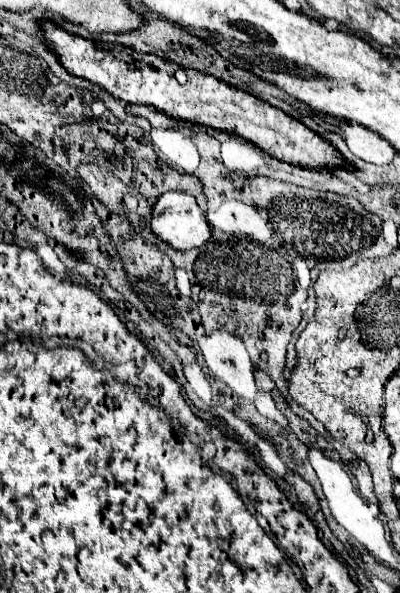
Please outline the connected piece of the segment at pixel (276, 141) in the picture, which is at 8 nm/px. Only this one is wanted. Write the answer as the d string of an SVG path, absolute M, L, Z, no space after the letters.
M43 23L41 29L53 53L59 57L61 65L71 75L83 77L95 85L101 85L107 93L111 93L113 97L125 103L153 105L157 111L173 119L199 123L217 131L225 131L229 135L243 137L255 143L257 147L261 147L267 155L307 171L329 171L329 173L335 169L353 171L347 159L331 143L327 143L327 139L313 133L299 119L287 115L285 111L245 91L229 87L207 73L179 67L155 55L135 53L129 47L123 47L117 43L89 41L89 39L71 35L55 27L53 23Z

